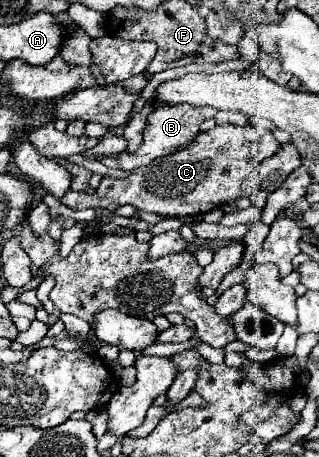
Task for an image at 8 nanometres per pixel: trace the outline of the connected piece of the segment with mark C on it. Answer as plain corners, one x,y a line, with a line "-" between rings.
216,125
214,129
200,133
188,147
152,161
130,173
126,179
104,177
94,195
68,191
62,199
66,207
88,209
104,207
114,211
120,205
134,205
138,211
158,213
162,217
190,217
204,215
216,207
240,199
240,183
252,173
264,159
276,155
280,149
278,141
268,129
246,125

